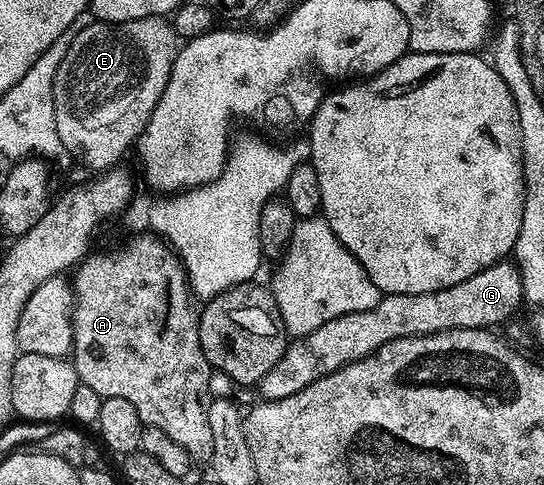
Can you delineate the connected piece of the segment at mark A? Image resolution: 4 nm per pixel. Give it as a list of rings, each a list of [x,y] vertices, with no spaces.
[[[146,234],[133,236],[124,247],[115,247],[112,251],[99,251],[96,255],[88,254],[83,262],[74,268],[75,279],[73,278],[73,306],[71,309],[72,337],[69,355],[74,362],[80,383],[89,385],[89,389],[94,389],[103,398],[121,397],[122,400],[128,400],[133,408],[137,409],[137,413],[146,426],[161,429],[161,433],[173,437],[173,441],[177,441],[177,445],[185,445],[185,453],[189,453],[192,460],[207,461],[210,460],[213,453],[213,429],[209,429],[209,417],[207,416],[207,404],[213,395],[211,392],[213,368],[201,349],[199,311],[191,304],[193,292],[191,286],[187,284],[187,271],[183,267],[183,262],[158,234]]]

